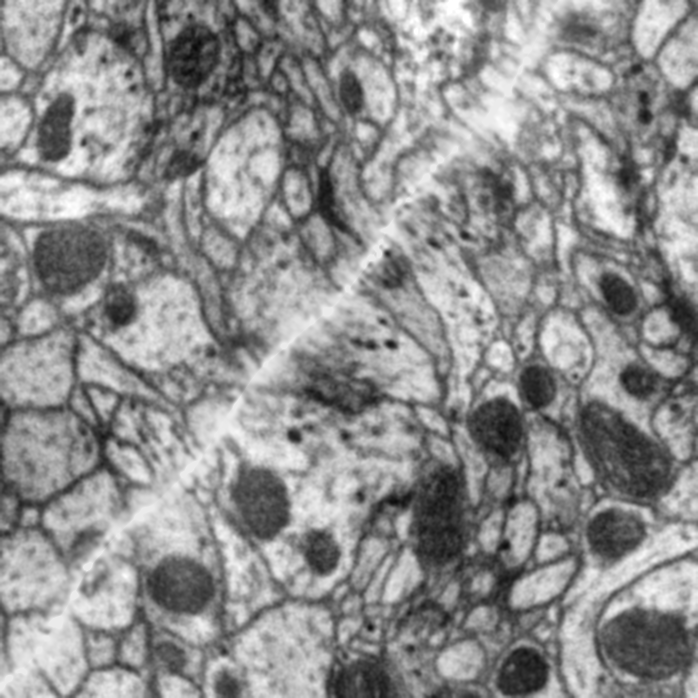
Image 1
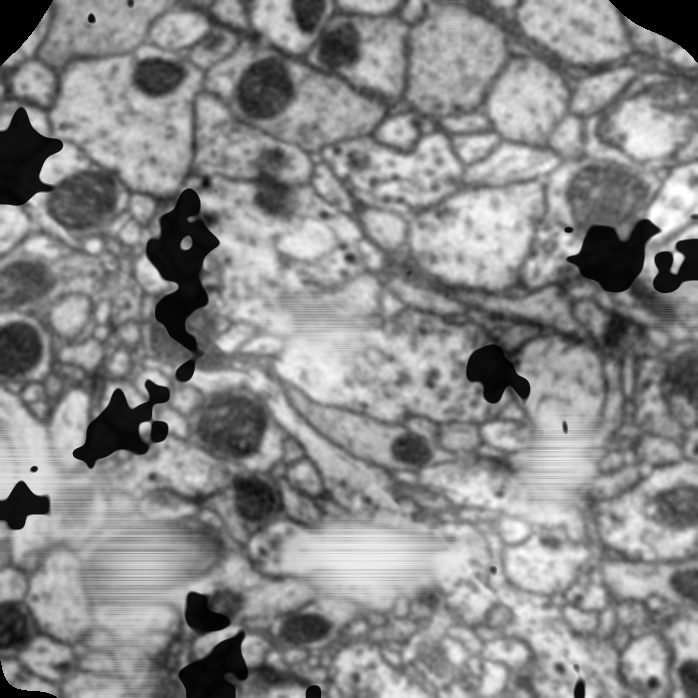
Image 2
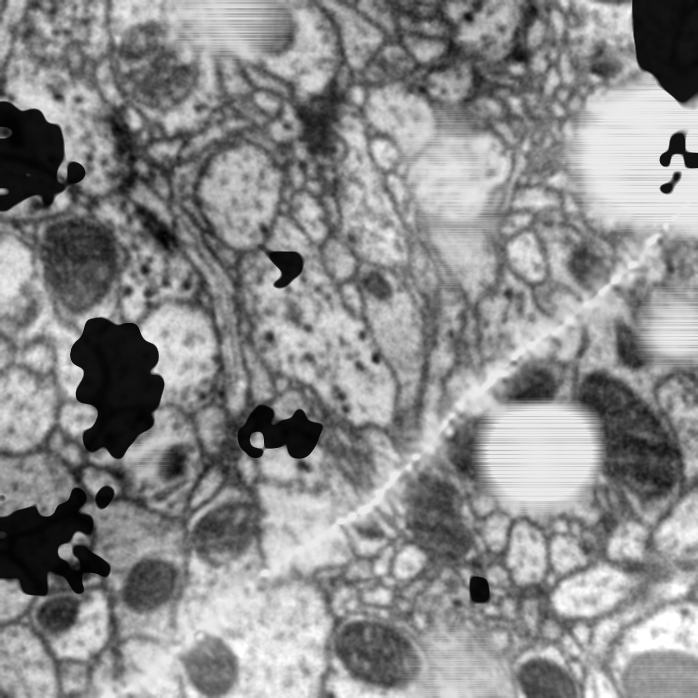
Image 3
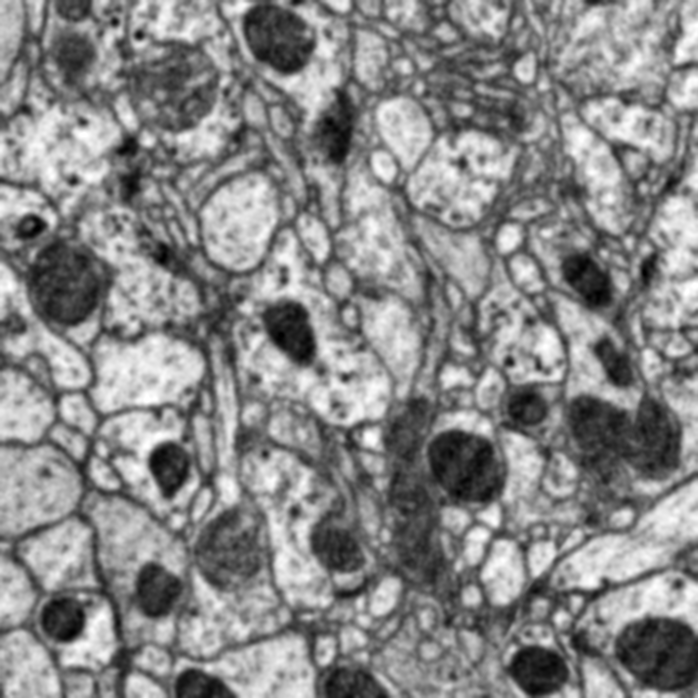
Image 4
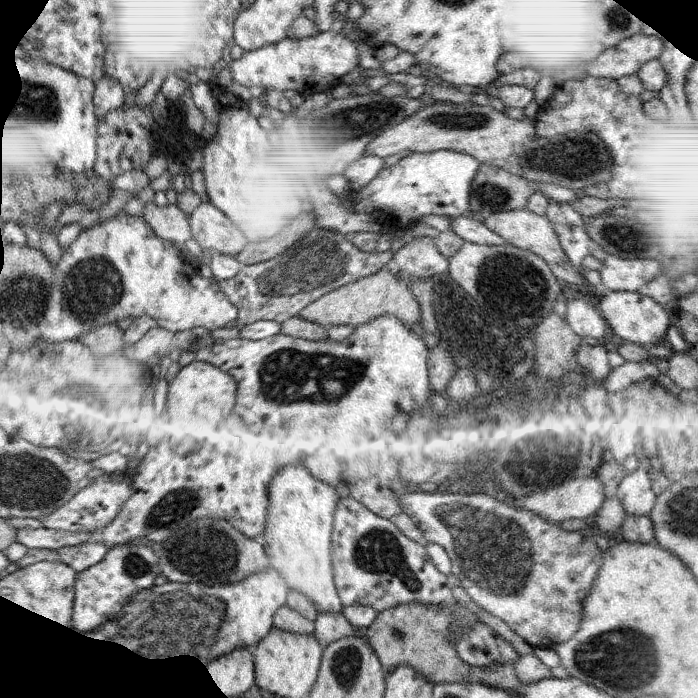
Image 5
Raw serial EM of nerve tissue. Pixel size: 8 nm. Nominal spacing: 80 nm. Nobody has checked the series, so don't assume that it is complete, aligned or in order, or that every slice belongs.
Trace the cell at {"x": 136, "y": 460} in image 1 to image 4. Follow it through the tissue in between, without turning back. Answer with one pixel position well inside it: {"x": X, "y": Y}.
{"x": 102, "y": 474}

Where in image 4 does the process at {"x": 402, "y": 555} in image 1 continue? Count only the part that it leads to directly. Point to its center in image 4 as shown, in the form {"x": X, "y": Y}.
{"x": 384, "y": 598}

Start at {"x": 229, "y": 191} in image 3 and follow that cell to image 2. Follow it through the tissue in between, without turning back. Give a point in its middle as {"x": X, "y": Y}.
{"x": 562, "y": 382}

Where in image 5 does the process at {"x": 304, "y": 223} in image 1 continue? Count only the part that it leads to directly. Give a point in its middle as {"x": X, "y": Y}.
{"x": 293, "y": 326}

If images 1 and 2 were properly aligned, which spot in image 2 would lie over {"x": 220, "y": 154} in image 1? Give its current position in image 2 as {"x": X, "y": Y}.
{"x": 591, "y": 371}

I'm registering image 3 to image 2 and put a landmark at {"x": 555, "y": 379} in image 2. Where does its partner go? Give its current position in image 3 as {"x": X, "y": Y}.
{"x": 241, "y": 193}

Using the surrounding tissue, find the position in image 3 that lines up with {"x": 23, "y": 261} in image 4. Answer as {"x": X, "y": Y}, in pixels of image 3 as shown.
{"x": 32, "y": 242}

